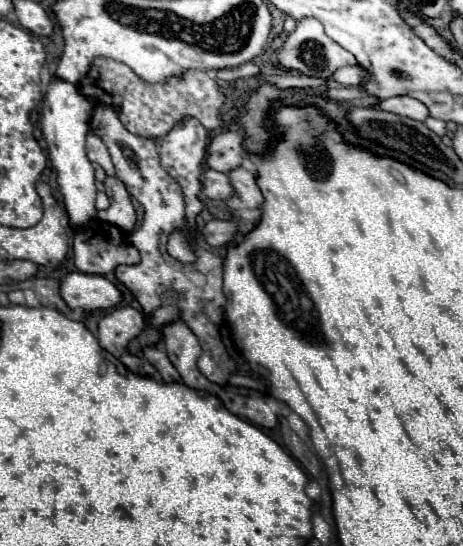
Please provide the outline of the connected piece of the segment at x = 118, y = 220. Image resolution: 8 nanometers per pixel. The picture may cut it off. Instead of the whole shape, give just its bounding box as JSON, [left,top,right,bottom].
[98,178,136,232]

